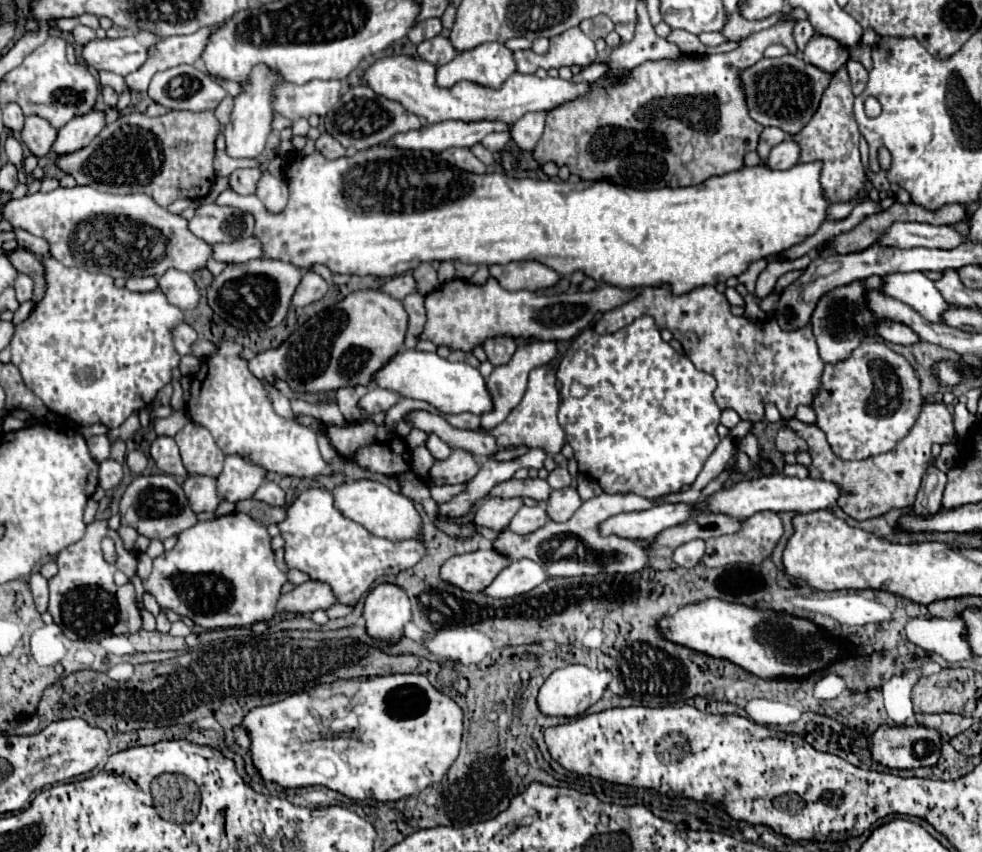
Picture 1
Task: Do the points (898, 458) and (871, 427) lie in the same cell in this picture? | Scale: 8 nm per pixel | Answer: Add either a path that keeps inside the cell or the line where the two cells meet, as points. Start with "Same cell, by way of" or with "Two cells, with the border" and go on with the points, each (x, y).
Two cells, with the border (847, 460), (865, 460), (870, 456), (877, 456), (893, 450), (897, 446), (898, 440), (909, 434), (916, 418)

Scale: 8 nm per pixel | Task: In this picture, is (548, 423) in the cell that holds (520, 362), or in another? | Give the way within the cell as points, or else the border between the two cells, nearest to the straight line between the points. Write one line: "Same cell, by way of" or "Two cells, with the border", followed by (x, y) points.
Two cells, with the border (481, 427), (491, 430), (504, 422), (508, 414), (524, 397), (530, 372), (538, 366), (554, 364)

